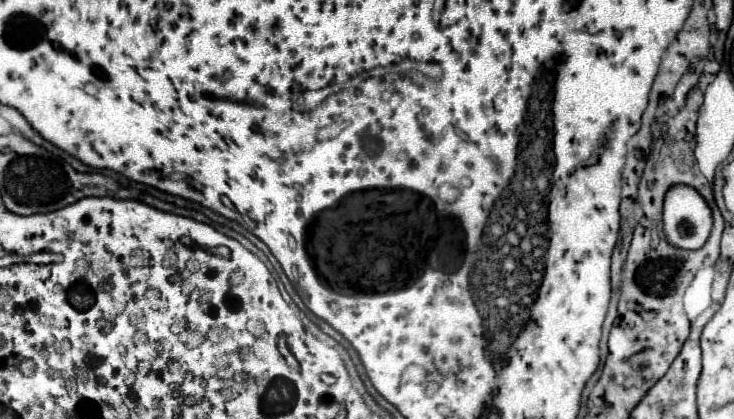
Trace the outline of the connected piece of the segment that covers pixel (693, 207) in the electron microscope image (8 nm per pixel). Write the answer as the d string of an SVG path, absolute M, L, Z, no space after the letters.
M676 185L664 199L664 233L678 249L700 249L712 229L712 211L698 191Z

